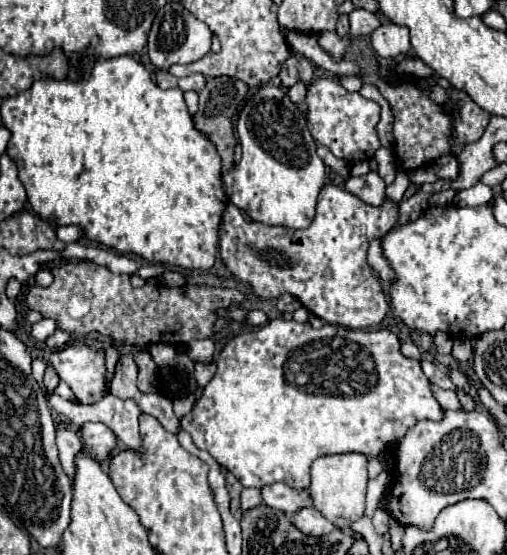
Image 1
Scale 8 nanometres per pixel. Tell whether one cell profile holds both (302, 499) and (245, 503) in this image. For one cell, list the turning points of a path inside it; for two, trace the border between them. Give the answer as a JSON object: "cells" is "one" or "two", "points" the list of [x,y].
{"cells":"two","points":[[260,489],[262,497],[261,505]]}

